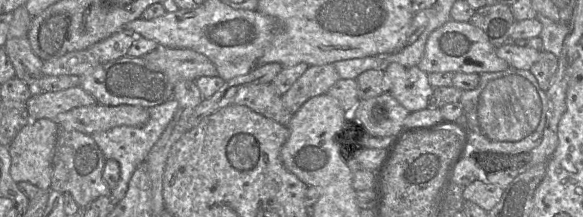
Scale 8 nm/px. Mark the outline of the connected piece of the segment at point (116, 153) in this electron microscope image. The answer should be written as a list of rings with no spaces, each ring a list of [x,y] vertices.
[[[175,98],[153,107],[148,108],[149,120],[141,127],[118,126],[107,131],[95,132],[91,134],[106,160],[114,159],[120,165],[120,177],[111,194],[120,201],[124,198],[128,189],[128,183],[135,169],[145,162],[149,151],[158,141],[167,125],[172,120],[178,109],[179,103]]]

